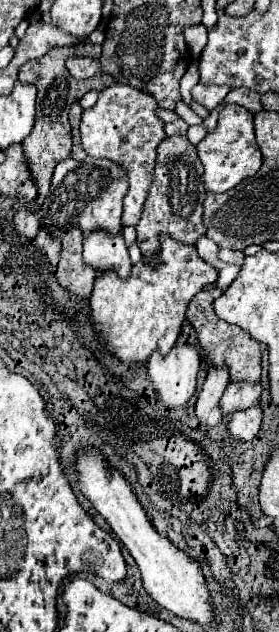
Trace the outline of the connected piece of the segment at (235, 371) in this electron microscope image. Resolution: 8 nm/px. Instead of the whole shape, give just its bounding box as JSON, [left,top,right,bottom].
[186,288,262,382]

